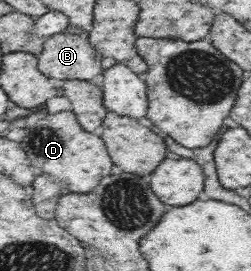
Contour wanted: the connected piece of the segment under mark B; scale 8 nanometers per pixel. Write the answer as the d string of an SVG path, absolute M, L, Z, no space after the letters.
M58 33L45 38L42 51L37 55L38 69L42 69L42 73L46 77L54 79L78 79L88 81L96 75L103 73L100 62L103 56L89 42L89 38L82 39L80 35L72 35L72 33Z

